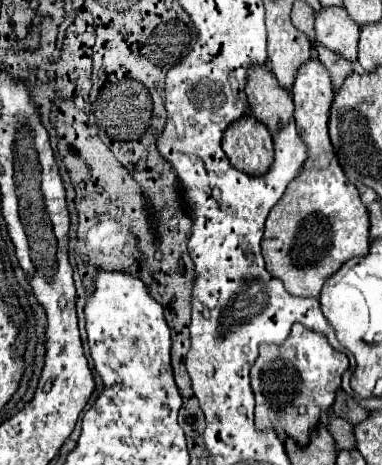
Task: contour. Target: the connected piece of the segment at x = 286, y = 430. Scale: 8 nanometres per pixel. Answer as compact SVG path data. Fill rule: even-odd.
M295 324L291 336L281 346L267 346L259 350L259 358L251 368L251 388L255 394L255 428L275 430L305 448L309 444L309 434L319 424L321 414L331 410L335 394L341 388L341 376L349 368L345 354L333 350L325 336L317 336Z

